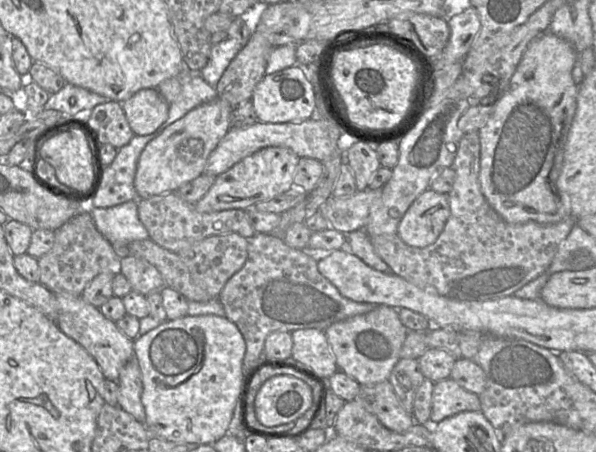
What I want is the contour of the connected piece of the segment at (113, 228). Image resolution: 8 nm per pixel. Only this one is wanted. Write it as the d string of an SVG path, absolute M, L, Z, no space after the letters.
M131 200L108 208L91 207L89 211L97 230L122 258L129 255L128 244L149 238L138 217L138 200Z

